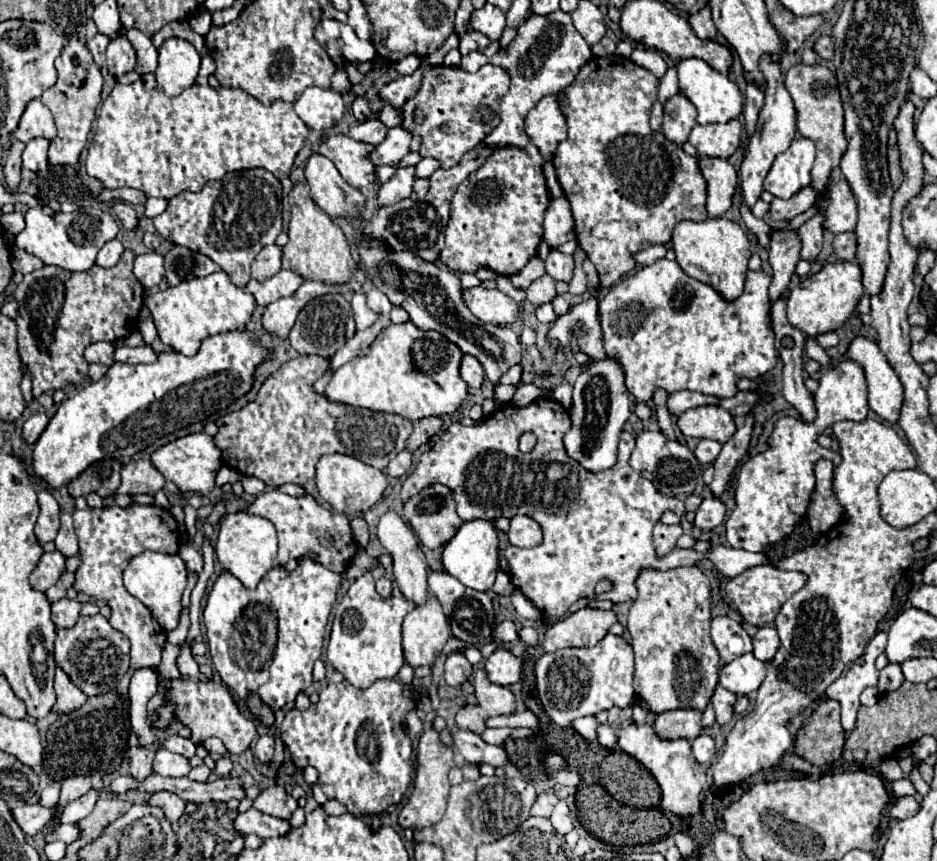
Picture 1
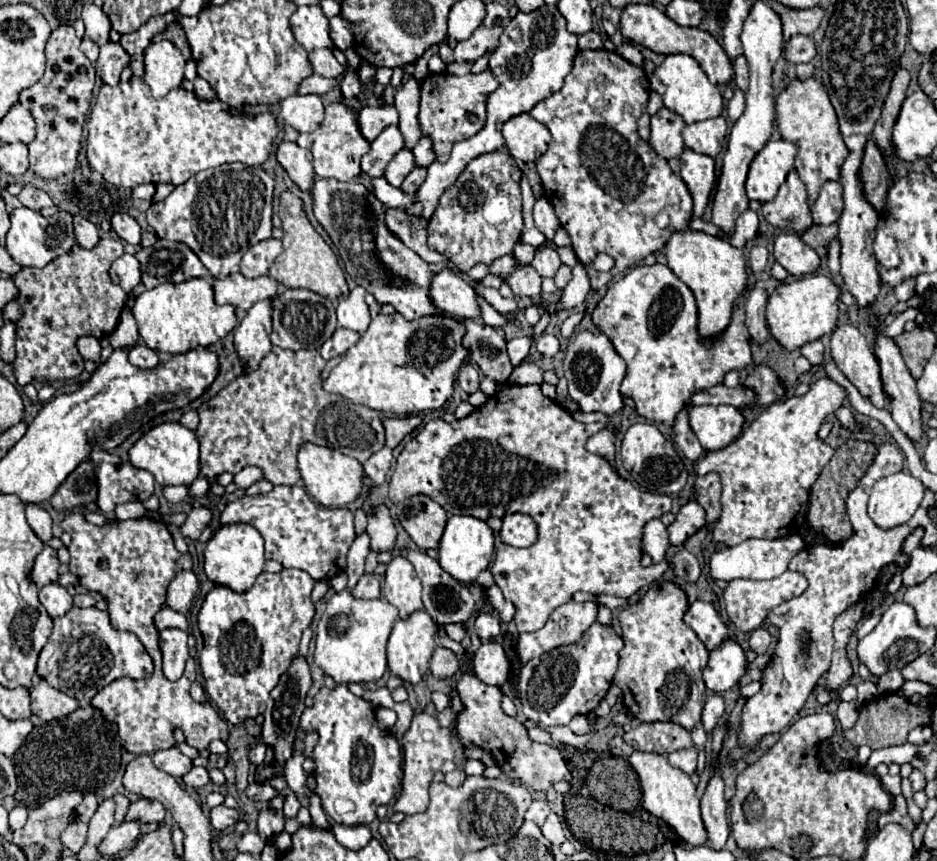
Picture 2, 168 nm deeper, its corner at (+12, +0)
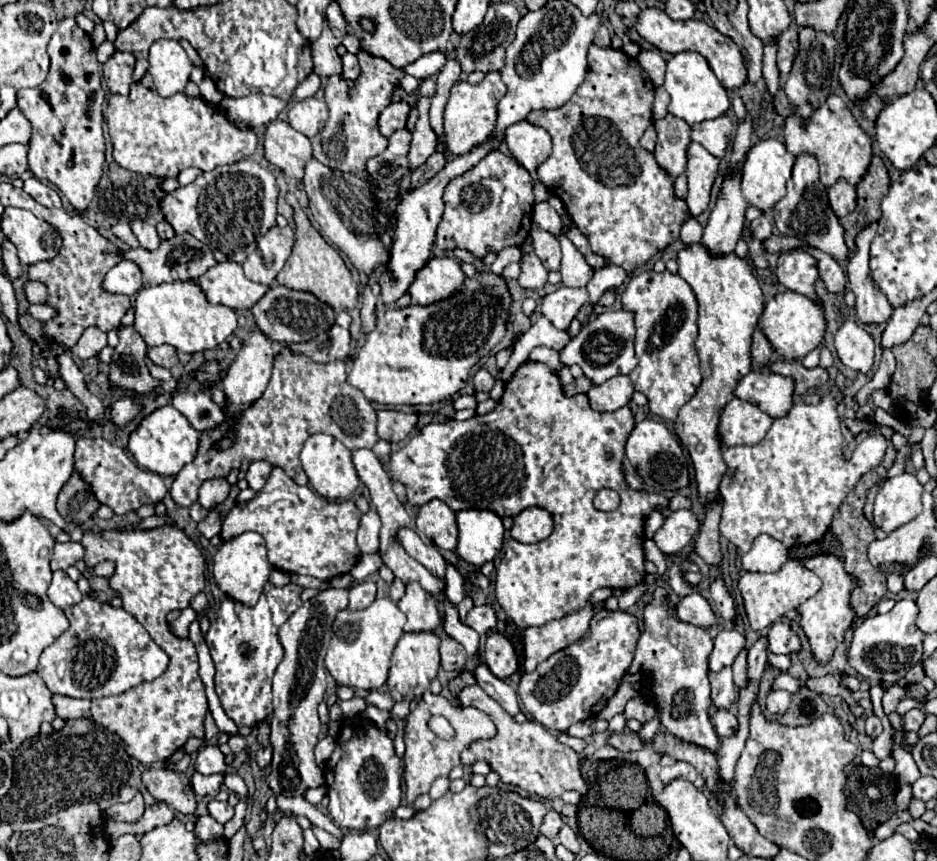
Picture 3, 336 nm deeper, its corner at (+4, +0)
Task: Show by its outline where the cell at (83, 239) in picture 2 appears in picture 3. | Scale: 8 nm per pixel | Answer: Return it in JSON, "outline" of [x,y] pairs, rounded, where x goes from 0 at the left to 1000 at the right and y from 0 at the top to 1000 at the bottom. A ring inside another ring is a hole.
{"outline":[[[66,22],[62,36],[55,41],[51,52],[53,85],[49,94],[36,103],[19,106],[19,127],[34,143],[34,159],[30,166],[30,194],[41,208],[49,208],[60,215],[77,240],[88,247],[100,229],[105,210],[111,201],[111,150],[109,150],[109,120],[113,106],[109,103],[109,75],[102,69],[98,45],[81,29],[79,22]]]}

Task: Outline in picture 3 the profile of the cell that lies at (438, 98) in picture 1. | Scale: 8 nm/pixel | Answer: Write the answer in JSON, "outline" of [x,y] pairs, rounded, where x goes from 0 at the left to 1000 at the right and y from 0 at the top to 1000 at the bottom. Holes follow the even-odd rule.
{"outline":[[[521,85],[510,99],[499,99],[497,94],[482,101],[480,115],[474,129],[474,159],[476,168],[485,180],[499,178],[504,171],[517,166],[529,150],[529,122],[538,113],[540,99],[534,92],[534,85]]]}

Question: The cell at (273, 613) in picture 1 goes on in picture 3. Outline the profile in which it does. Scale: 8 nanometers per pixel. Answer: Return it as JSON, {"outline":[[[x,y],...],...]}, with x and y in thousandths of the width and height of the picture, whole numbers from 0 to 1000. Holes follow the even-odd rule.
{"outline":[[[284,677],[271,705],[241,696],[220,735],[220,747],[231,772],[231,805],[241,830],[252,842],[271,844],[290,828],[290,784],[295,772],[299,772],[299,763],[303,763],[303,754],[297,744],[297,728],[322,703],[320,686],[322,682],[314,677],[303,682]]]}

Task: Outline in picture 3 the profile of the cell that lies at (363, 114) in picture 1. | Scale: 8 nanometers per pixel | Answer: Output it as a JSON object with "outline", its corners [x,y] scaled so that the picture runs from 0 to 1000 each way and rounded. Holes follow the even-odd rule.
{"outline":[[[376,62],[365,64],[365,89],[367,92],[380,92],[384,87],[384,78],[382,78],[382,69]]]}

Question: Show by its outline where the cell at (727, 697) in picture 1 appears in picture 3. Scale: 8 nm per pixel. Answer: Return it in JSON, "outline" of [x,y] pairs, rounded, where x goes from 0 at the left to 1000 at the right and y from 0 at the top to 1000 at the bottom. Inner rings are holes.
{"outline":[[[775,823],[764,826],[762,833],[760,833],[760,840],[762,840],[764,851],[766,851],[768,856],[781,856],[781,854],[785,851],[785,847],[788,847],[788,835],[785,835],[785,830],[783,830],[781,826],[775,826]]]}

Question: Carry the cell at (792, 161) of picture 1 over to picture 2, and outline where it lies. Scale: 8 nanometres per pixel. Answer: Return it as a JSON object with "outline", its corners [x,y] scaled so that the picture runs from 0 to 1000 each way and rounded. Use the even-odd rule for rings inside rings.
{"outline":[[[837,161],[820,164],[800,192],[796,210],[798,229],[809,231],[811,236],[824,233],[832,215],[839,210],[839,203],[847,196],[850,180],[852,171],[847,166]]]}

